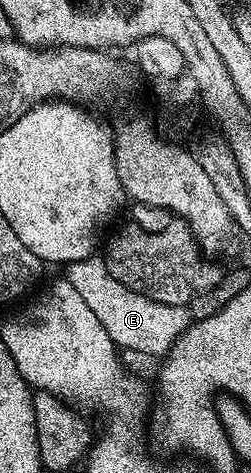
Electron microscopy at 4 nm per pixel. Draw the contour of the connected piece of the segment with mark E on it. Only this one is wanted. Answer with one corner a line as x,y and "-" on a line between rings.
92,253
88,259
66,264
65,278
71,282
73,289
77,289
77,293
81,293
81,298
85,300
85,305
89,305
89,310
97,316
97,321
101,321
101,325
105,325
105,333
109,333
116,348
123,350
124,347
127,351
135,350
139,355
162,357
175,344
177,337
181,335
183,330
190,327
193,322
193,316
190,315
190,310
186,306
158,303
125,285
121,285
117,281
117,277
113,277
113,273
109,273
106,258
99,256
98,259
98,254

